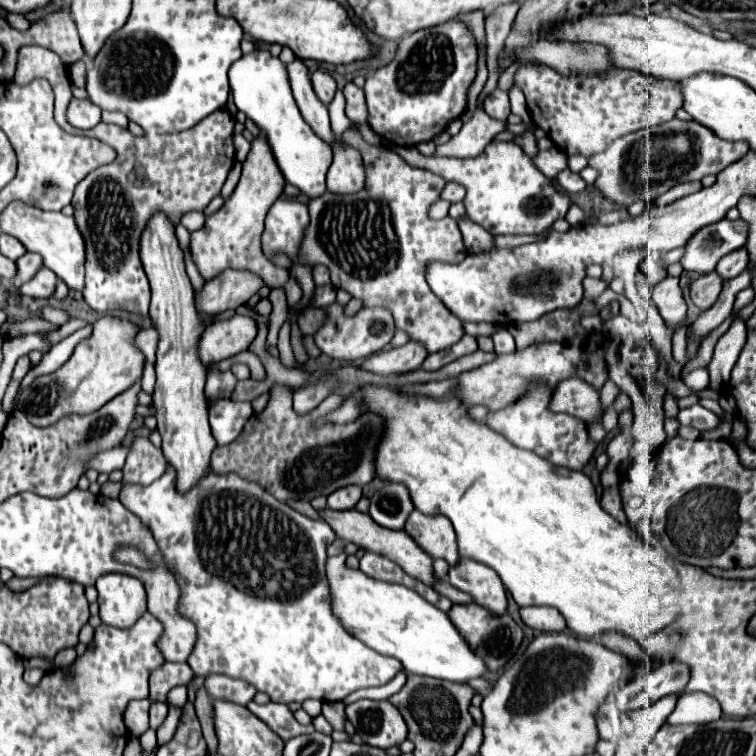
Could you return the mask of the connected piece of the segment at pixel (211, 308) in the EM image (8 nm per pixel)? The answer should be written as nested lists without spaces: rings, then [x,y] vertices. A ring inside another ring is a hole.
[[[224,270],[196,292],[196,310],[202,314],[220,314],[232,308],[236,310],[246,304],[260,286],[262,280],[250,272]]]

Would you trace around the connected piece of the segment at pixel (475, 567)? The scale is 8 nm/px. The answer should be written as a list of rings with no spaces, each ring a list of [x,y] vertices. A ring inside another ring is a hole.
[[[460,558],[458,564],[450,566],[448,582],[454,588],[472,594],[476,604],[480,604],[496,614],[506,612],[506,606],[508,606],[506,588],[502,584],[500,576],[490,566],[484,566],[470,558]]]

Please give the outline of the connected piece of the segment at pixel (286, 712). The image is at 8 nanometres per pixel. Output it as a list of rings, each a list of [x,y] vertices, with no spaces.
[[[250,702],[248,710],[252,710],[252,714],[256,714],[262,722],[266,722],[268,728],[272,732],[276,732],[282,740],[290,740],[294,736],[310,732],[306,726],[296,722],[294,712],[286,704],[278,704],[278,702],[256,704],[256,702]]]

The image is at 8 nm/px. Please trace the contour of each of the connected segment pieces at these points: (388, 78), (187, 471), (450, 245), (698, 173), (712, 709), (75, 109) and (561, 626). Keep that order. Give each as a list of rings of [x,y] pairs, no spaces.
[[[448,20],[440,26],[418,30],[402,38],[396,58],[388,66],[376,70],[366,78],[364,92],[368,104],[368,124],[384,140],[398,146],[416,146],[420,142],[432,140],[436,134],[446,130],[450,120],[460,118],[460,114],[464,112],[466,92],[476,76],[476,58],[478,58],[476,40],[468,26],[460,20]]]
[[[154,212],[150,220],[146,222],[146,228],[140,236],[140,260],[142,268],[148,276],[150,288],[152,288],[152,300],[150,300],[150,318],[152,326],[156,328],[160,340],[156,350],[156,388],[154,388],[154,408],[156,408],[156,420],[158,420],[158,432],[162,436],[162,452],[166,462],[176,470],[176,488],[178,492],[190,492],[194,486],[200,484],[202,478],[210,472],[210,454],[216,448],[216,440],[210,432],[208,424],[208,402],[204,398],[204,384],[206,384],[206,368],[196,360],[196,340],[202,334],[200,318],[194,310],[194,288],[190,284],[190,278],[186,274],[184,264],[184,250],[176,238],[174,224],[170,222],[164,212]]]
[[[346,130],[340,138],[364,156],[366,182],[364,188],[354,194],[332,194],[326,190],[322,196],[310,198],[310,226],[304,238],[304,248],[300,252],[300,264],[328,266],[334,288],[346,290],[352,298],[362,300],[364,308],[378,306],[390,310],[396,330],[406,332],[410,336],[410,342],[422,344],[428,354],[452,346],[460,336],[464,336],[462,322],[456,320],[456,316],[452,316],[452,312],[448,312],[448,308],[444,308],[440,300],[436,300],[436,294],[424,280],[424,264],[428,264],[428,260],[456,262],[464,260],[464,256],[468,254],[456,220],[452,220],[450,216],[442,220],[428,216],[430,206],[440,198],[446,180],[430,170],[406,164],[394,150],[368,144],[358,130]]]
[[[674,118],[666,124],[616,138],[604,152],[594,154],[588,164],[600,172],[596,188],[616,204],[630,206],[636,200],[654,202],[668,188],[672,188],[672,184],[702,180],[706,174],[718,174],[726,166],[740,160],[748,150],[748,144],[720,140],[714,132],[708,132],[708,128],[696,124],[694,120],[684,122]]]
[[[690,692],[678,700],[674,712],[666,718],[666,724],[708,724],[720,716],[720,704],[712,696],[704,692]]]
[[[72,100],[68,106],[68,122],[76,128],[88,130],[100,122],[100,108],[90,100]]]
[[[550,606],[520,608],[520,618],[526,626],[540,630],[540,632],[564,632],[566,630],[566,624],[560,612]]]

